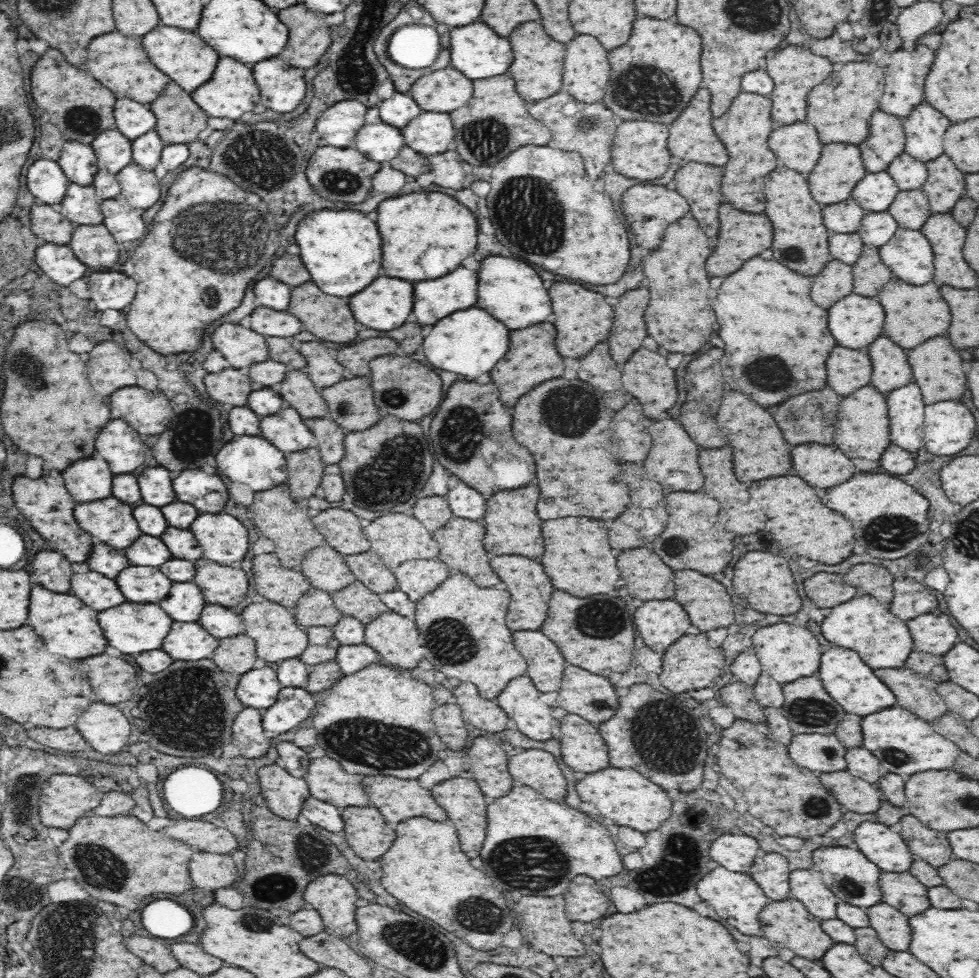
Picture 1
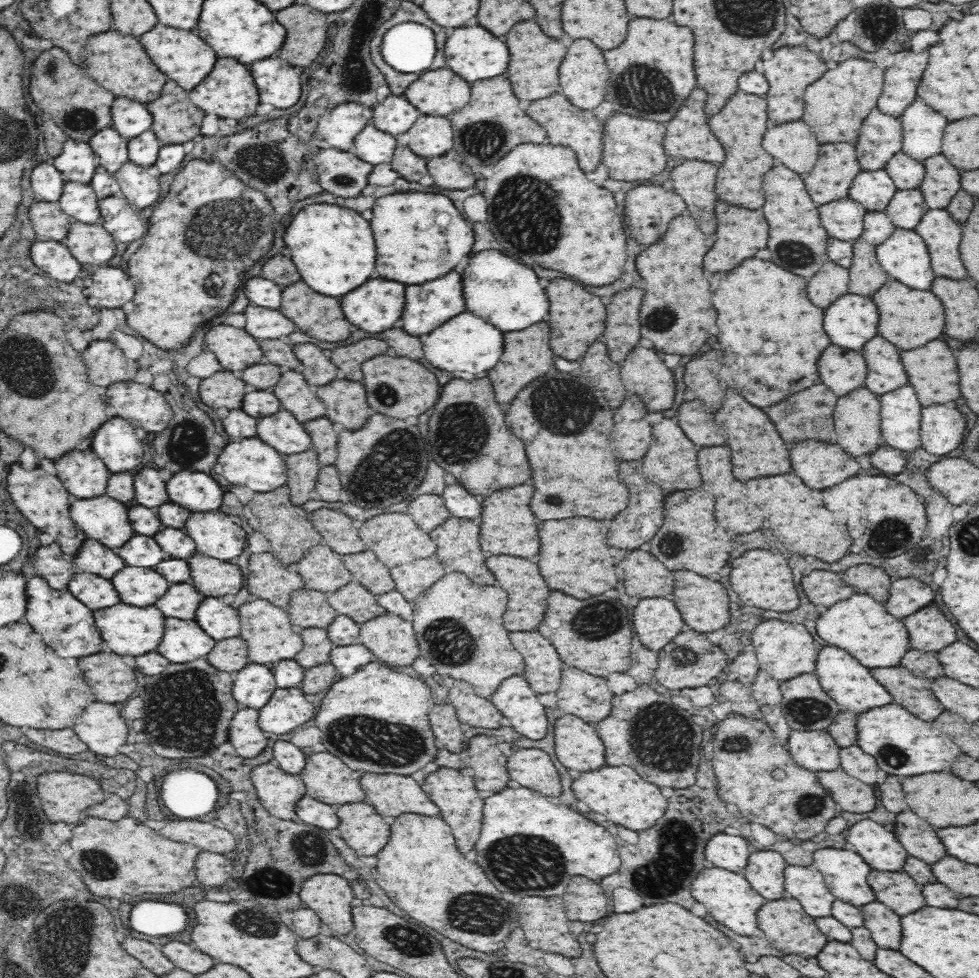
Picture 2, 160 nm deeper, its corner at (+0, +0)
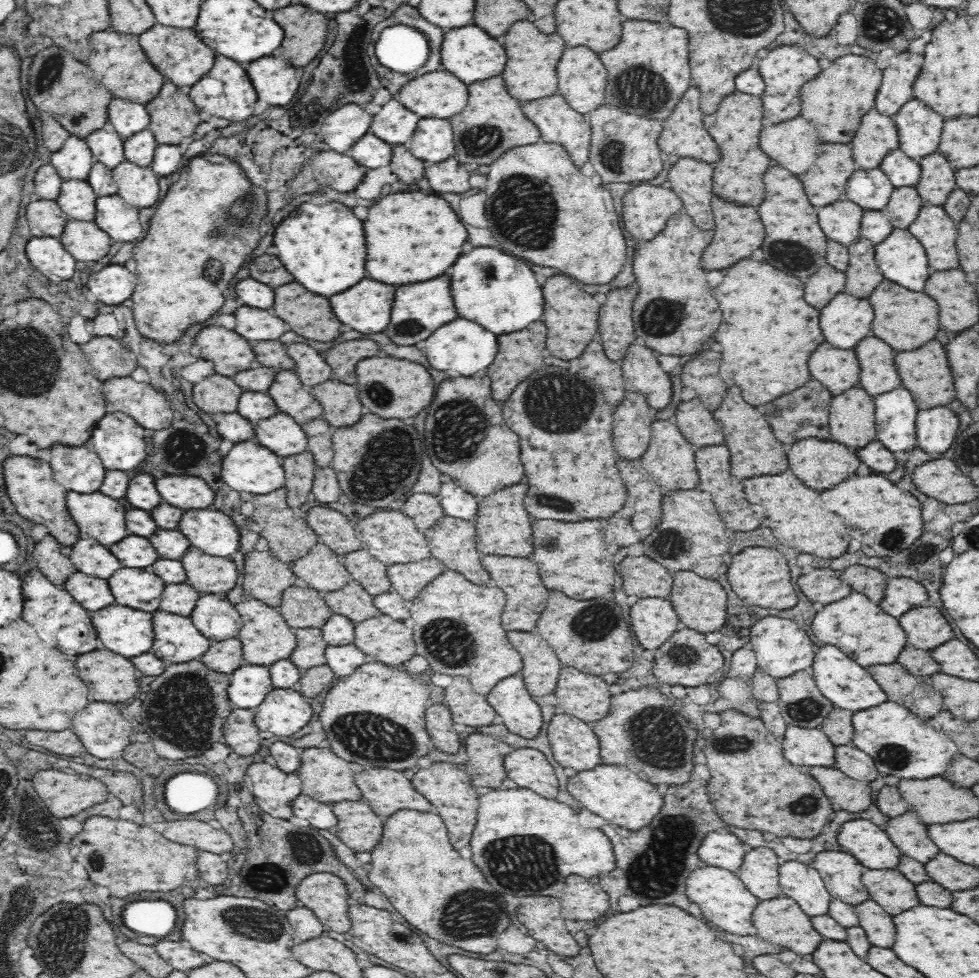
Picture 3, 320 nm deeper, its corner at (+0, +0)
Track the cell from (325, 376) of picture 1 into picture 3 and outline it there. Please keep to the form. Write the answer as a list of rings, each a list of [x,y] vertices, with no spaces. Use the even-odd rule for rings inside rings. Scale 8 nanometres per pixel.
[[[292,344],[288,354],[296,360],[296,374],[306,386],[316,386],[332,378],[332,368],[324,362],[322,354],[308,344]]]

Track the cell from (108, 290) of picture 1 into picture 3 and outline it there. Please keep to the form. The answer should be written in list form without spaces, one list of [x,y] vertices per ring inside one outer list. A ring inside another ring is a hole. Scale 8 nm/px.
[[[108,264],[102,270],[90,273],[88,288],[96,294],[99,304],[119,306],[134,294],[136,276],[124,265]]]

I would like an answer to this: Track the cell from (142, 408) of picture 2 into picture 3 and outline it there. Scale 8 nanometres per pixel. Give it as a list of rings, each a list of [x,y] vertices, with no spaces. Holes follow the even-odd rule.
[[[131,377],[112,378],[104,386],[106,402],[139,424],[143,430],[162,430],[172,424],[173,412],[166,397],[151,383],[136,382]]]

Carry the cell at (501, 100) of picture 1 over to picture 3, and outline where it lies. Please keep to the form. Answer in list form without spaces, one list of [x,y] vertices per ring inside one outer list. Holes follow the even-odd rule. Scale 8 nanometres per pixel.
[[[500,76],[488,78],[484,82],[474,82],[468,88],[468,106],[462,110],[460,116],[450,118],[456,134],[456,158],[462,164],[492,164],[514,146],[541,141],[538,127],[522,114],[518,100],[508,94],[506,84]]]

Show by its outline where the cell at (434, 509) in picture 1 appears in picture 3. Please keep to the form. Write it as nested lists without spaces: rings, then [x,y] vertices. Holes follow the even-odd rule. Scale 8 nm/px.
[[[413,494],[408,497],[401,512],[409,518],[414,519],[418,530],[423,532],[432,528],[440,518],[445,516],[442,503],[437,496],[433,494]]]

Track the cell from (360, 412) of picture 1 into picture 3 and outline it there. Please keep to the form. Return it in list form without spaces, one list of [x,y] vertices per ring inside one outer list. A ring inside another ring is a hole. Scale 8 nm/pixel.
[[[328,380],[312,390],[316,400],[322,404],[323,416],[336,429],[354,426],[362,414],[364,406],[358,400],[354,386],[348,386],[340,380]]]

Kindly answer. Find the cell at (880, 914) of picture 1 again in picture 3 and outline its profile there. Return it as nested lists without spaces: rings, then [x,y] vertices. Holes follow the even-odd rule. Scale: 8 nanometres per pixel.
[[[866,900],[866,902],[854,905],[854,910],[858,915],[859,925],[866,930],[874,946],[880,946],[880,948],[894,946],[896,926],[894,926],[892,916],[882,906],[878,906],[874,900]]]

